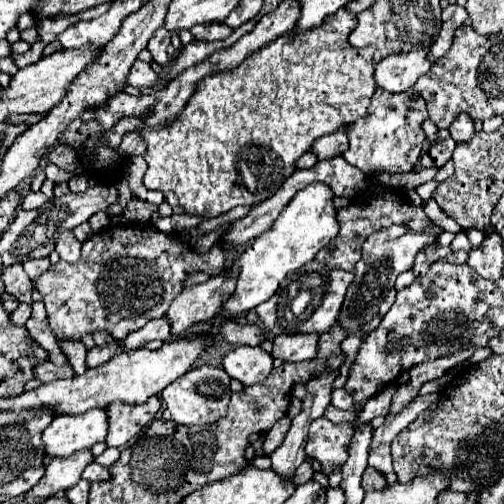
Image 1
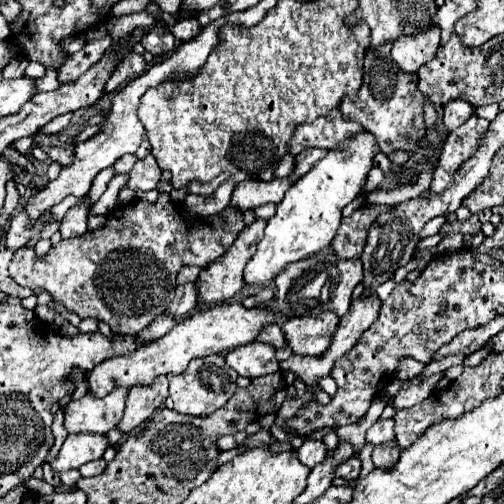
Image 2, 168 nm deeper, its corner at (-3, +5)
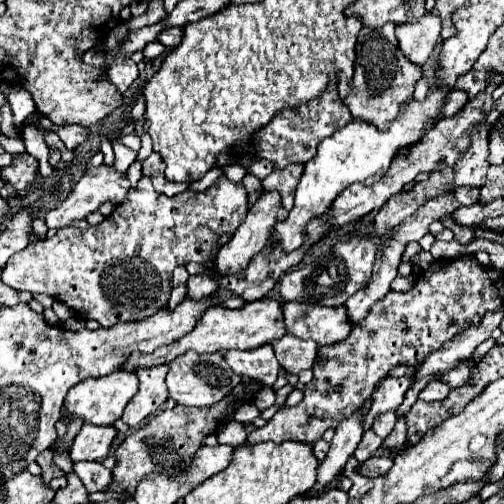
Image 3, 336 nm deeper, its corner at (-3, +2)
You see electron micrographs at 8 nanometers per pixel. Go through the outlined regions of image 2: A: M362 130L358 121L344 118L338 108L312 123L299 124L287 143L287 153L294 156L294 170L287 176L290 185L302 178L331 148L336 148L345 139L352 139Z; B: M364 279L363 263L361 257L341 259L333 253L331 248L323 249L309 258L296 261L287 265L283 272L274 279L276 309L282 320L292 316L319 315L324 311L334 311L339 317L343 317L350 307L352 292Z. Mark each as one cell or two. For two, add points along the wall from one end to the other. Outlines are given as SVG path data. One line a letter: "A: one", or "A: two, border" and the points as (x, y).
A: two, border (328, 150), (307, 147), (294, 156)
B: one

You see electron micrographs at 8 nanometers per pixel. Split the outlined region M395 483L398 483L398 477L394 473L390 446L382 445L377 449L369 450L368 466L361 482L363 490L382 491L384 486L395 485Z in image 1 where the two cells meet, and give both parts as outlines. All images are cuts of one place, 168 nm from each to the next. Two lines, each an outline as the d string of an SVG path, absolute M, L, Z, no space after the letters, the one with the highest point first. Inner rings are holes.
M382 445L382 447L377 447L377 449L369 450L368 466L376 469L378 473L382 473L386 486L398 483L397 474L394 473L390 446Z
M367 466L362 476L361 485L366 492L382 491L386 486L386 482L382 473L378 473L373 467Z

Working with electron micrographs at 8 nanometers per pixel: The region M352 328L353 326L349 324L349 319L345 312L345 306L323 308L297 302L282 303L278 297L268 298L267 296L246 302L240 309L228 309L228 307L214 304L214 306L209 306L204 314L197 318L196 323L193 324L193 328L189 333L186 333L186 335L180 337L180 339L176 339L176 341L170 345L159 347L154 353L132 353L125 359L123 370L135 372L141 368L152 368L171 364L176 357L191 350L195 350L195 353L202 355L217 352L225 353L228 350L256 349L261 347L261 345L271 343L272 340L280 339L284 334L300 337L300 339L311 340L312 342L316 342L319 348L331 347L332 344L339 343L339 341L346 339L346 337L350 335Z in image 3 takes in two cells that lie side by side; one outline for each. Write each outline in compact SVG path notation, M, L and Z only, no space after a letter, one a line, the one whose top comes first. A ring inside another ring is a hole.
M278 297L260 298L246 302L240 309L228 309L219 304L209 306L204 314L197 318L189 333L176 339L172 344L159 347L154 353L134 352L125 359L123 370L135 372L141 368L152 368L171 364L176 357L187 351L195 350L202 355L208 353L225 353L228 350L250 350L267 345L272 340L287 334L283 319L283 304Z
M297 302L282 304L287 334L316 342L319 348L339 343L352 331L345 306L323 308Z

